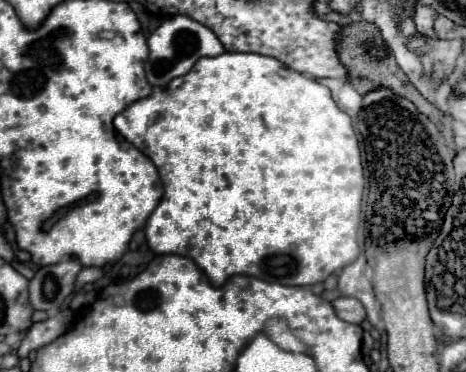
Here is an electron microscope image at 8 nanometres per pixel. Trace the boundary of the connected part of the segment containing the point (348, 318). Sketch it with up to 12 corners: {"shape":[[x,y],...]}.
{"shape":[[337,298],[335,312],[345,322],[361,324],[367,316],[355,298]]}

